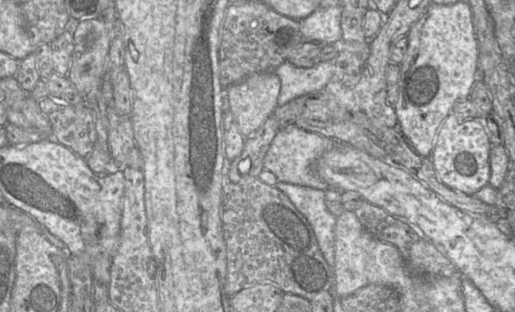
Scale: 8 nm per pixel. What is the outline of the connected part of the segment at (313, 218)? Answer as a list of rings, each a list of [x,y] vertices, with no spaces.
[[[278,182],[276,188],[283,192],[307,219],[324,259],[333,268],[336,217],[326,207],[325,191],[284,182]]]

